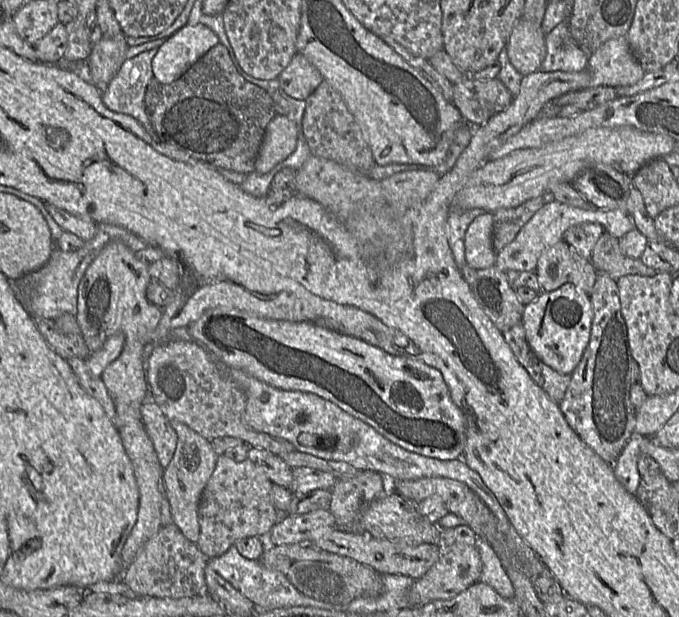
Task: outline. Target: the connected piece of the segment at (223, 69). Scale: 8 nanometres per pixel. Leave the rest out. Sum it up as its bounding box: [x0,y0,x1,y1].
[144,43,277,175]

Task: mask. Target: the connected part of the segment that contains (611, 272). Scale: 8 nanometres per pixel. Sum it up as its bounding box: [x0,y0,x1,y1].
[590,231,660,281]

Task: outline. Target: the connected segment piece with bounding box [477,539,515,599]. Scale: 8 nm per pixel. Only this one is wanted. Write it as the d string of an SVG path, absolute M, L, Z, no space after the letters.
M478 539L477 549L481 560L479 582L490 586L503 598L514 599L513 584L493 548L485 540Z

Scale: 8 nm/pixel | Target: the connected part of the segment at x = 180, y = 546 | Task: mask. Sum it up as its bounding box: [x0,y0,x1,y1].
[120,524,206,599]

